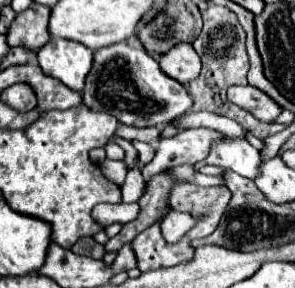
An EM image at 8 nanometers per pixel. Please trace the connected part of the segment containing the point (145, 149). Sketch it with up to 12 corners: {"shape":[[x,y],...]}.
{"shape":[[131,141],[139,151],[141,165],[149,163],[155,155],[155,149],[149,143]]}

